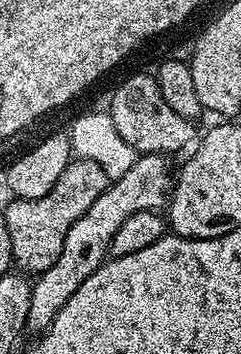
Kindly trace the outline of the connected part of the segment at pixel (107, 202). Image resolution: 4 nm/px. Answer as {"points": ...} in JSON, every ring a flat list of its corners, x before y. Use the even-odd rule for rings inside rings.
{"points":[[164,153,140,154,131,171,110,180,103,195,99,195,99,199,95,199,95,203,91,203,91,207,87,207,87,211,83,211,83,215,79,215,75,223,71,223,59,258,32,284,31,306,25,320,25,329,28,332,33,332,33,335,44,333,62,310,63,304,67,303,75,291,79,291,83,283,87,283,87,279,91,279,91,275,95,275,99,266,105,264,109,257,111,239,115,239,115,231,123,227,126,219,131,219,131,215,139,211,161,211,166,208,167,198,171,193,169,161,170,158]]}

